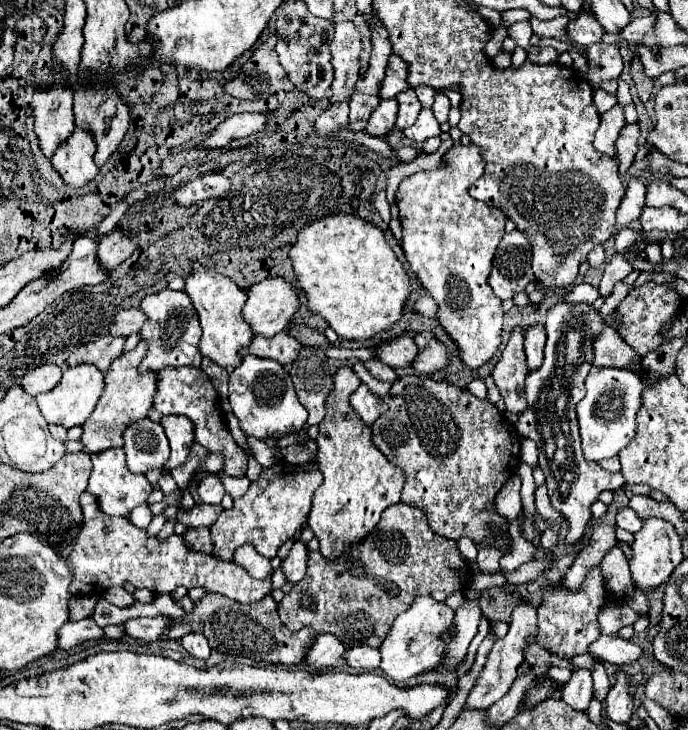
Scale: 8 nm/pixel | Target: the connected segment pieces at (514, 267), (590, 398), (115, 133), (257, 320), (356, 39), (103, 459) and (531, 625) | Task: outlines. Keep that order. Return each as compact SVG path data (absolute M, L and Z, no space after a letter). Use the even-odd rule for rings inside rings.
M513 230L513 232L503 236L503 242L495 250L493 270L491 270L491 276L489 276L489 286L493 288L493 292L501 300L509 300L517 292L525 292L529 282L535 282L535 274L531 270L531 244L529 244L529 240L525 238L523 232Z
M597 368L589 370L589 376L585 380L587 394L577 404L577 420L579 420L579 432L581 432L581 446L583 454L589 460L603 460L619 454L621 448L625 448L637 430L637 412L641 408L641 392L643 382L637 374L631 370L617 370L617 368Z
M111 90L107 92L75 92L75 126L87 130L95 142L97 142L97 152L95 152L95 164L103 168L111 154L119 148L125 132L129 130L129 108L125 102Z
M271 276L249 288L243 316L255 334L271 338L289 324L297 306L299 290L295 290L285 278Z
M335 22L335 36L331 42L331 64L335 68L335 78L331 84L329 102L339 104L351 98L359 80L359 52L361 36L353 22Z
M109 448L109 450L97 452L97 454L91 456L91 462L93 462L93 472L91 472L91 478L89 478L87 492L97 496L99 506L105 514L127 516L133 508L146 503L153 488L146 476L129 472L129 468L125 464L125 450L123 448Z
M521 604L513 610L511 614L511 626L505 638L497 640L487 656L487 664L481 672L481 676L477 678L475 686L469 692L469 698L465 702L465 708L489 708L493 702L497 702L499 698L503 698L513 680L517 678L517 666L523 662L523 648L529 644L529 640L537 634L537 610L531 604Z

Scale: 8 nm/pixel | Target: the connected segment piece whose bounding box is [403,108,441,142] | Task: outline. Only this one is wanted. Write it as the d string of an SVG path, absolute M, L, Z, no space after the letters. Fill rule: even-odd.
M423 108L423 110L419 112L417 122L415 122L413 126L409 126L409 128L403 130L403 134L405 134L407 138L415 140L415 142L425 142L425 140L431 138L431 136L439 136L439 132L441 132L441 128L439 128L439 122L437 122L437 118L433 116L433 110L431 110L431 108Z

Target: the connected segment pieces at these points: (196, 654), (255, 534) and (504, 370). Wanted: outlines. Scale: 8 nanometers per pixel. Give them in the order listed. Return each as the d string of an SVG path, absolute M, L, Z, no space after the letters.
M197 632L185 634L185 636L181 638L181 644L183 644L183 648L185 648L193 658L199 658L199 660L207 660L207 658L209 658L211 648L209 648L207 638L205 638L203 634L197 634Z
M277 460L271 468L263 468L259 478L251 482L247 494L235 498L233 508L223 510L217 522L211 526L215 554L223 560L231 560L235 548L249 542L259 554L273 558L279 546L293 538L295 532L307 524L313 494L321 484L323 474L319 472L317 462L293 466L285 460Z
M515 328L511 332L511 338L495 366L495 370L491 372L501 398L505 400L505 408L507 412L513 414L521 414L527 408L527 400L525 400L525 376L527 376L529 368L527 368L527 358L525 358L525 350L523 350L523 330Z

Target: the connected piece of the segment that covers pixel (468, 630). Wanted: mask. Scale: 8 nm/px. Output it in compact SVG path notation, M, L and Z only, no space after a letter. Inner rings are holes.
M467 600L467 604L455 612L453 658L449 658L449 662L445 662L445 666L441 666L441 670L449 670L449 668L457 666L465 658L467 646L475 638L477 628L479 628L479 622L481 622L479 602L477 600Z

